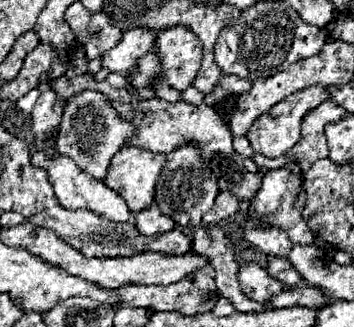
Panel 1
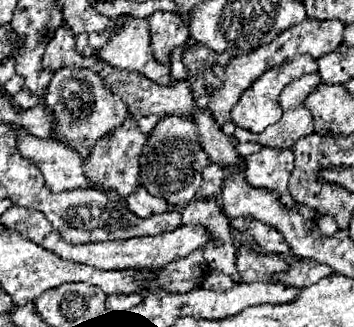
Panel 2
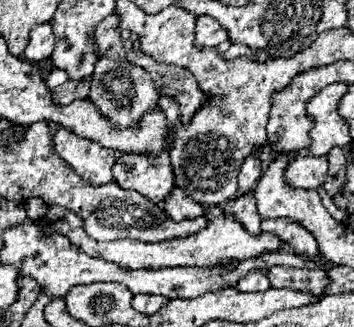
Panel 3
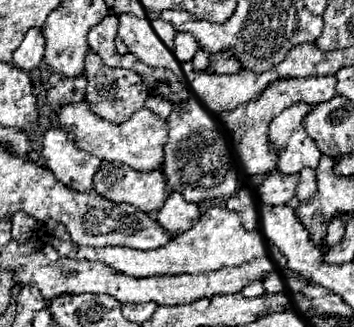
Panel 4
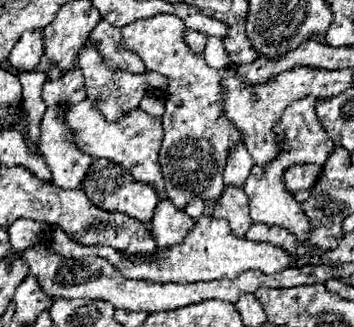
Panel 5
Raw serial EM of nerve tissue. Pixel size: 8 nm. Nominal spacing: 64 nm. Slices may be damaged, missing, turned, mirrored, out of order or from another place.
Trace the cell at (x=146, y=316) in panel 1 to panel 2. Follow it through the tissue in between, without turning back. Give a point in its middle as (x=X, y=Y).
(x=118, y=304)

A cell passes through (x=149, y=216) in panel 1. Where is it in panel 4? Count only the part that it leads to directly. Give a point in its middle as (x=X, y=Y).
(x=178, y=216)

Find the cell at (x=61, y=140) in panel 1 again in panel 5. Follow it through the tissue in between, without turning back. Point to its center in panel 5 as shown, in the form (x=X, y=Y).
(x=115, y=90)

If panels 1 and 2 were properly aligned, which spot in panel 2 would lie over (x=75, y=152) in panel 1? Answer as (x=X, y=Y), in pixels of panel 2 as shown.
(x=61, y=135)

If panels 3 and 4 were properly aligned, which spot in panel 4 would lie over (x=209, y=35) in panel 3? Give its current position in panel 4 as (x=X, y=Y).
(x=182, y=52)

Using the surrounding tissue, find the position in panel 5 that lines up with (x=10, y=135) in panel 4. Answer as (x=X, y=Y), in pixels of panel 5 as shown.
(x=5, y=138)

